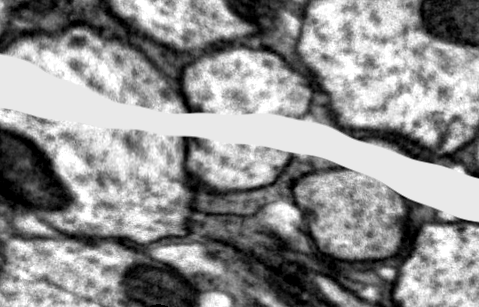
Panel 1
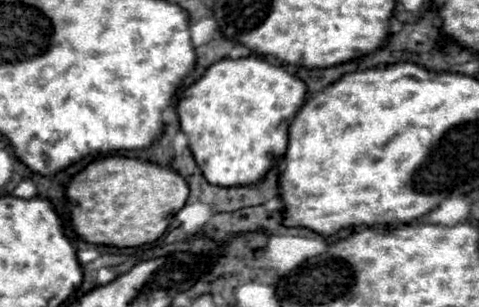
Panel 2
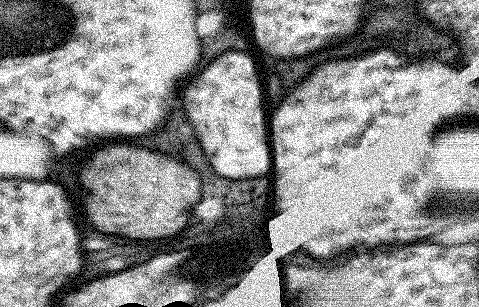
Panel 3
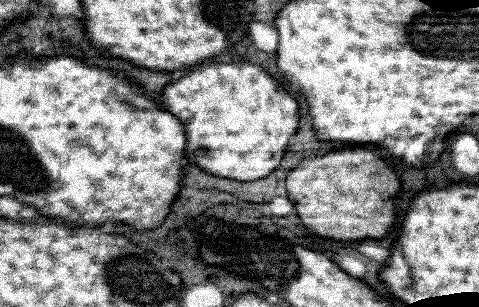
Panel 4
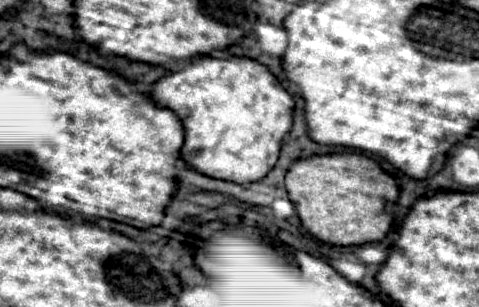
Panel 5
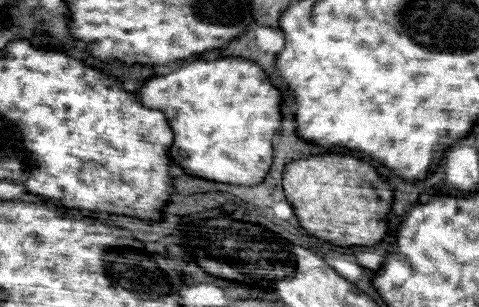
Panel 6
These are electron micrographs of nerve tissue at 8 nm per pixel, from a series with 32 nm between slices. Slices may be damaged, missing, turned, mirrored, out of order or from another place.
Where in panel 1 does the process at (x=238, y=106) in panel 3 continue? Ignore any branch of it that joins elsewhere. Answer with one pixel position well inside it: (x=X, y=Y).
(x=248, y=103)

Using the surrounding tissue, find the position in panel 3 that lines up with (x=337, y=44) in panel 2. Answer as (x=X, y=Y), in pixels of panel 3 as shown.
(x=304, y=32)

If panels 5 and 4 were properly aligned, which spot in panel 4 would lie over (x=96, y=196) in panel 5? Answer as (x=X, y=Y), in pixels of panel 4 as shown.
(x=95, y=200)

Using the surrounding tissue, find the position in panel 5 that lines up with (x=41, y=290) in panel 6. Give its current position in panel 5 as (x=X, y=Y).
(x=42, y=299)

